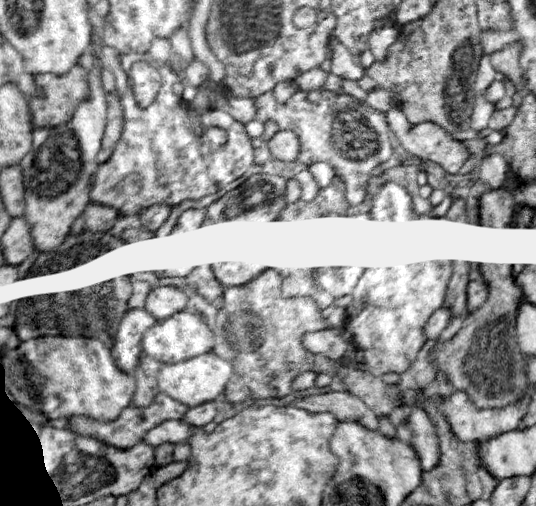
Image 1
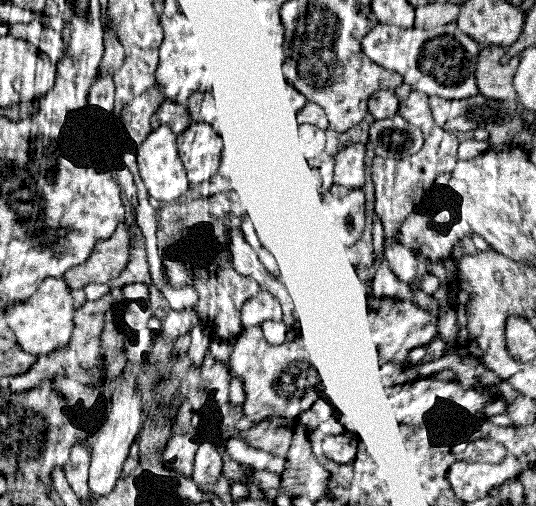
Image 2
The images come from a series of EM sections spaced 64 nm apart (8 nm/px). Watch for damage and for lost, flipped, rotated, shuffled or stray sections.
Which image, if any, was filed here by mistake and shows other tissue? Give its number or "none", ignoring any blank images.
none

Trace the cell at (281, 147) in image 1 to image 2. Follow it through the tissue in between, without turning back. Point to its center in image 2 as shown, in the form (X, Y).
(400, 261)

